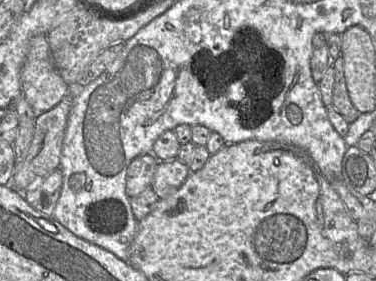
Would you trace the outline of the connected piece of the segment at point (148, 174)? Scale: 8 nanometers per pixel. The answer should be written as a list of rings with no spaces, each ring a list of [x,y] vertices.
[[[153,153],[140,155],[131,161],[126,175],[126,193],[130,198],[151,188],[159,162]]]

